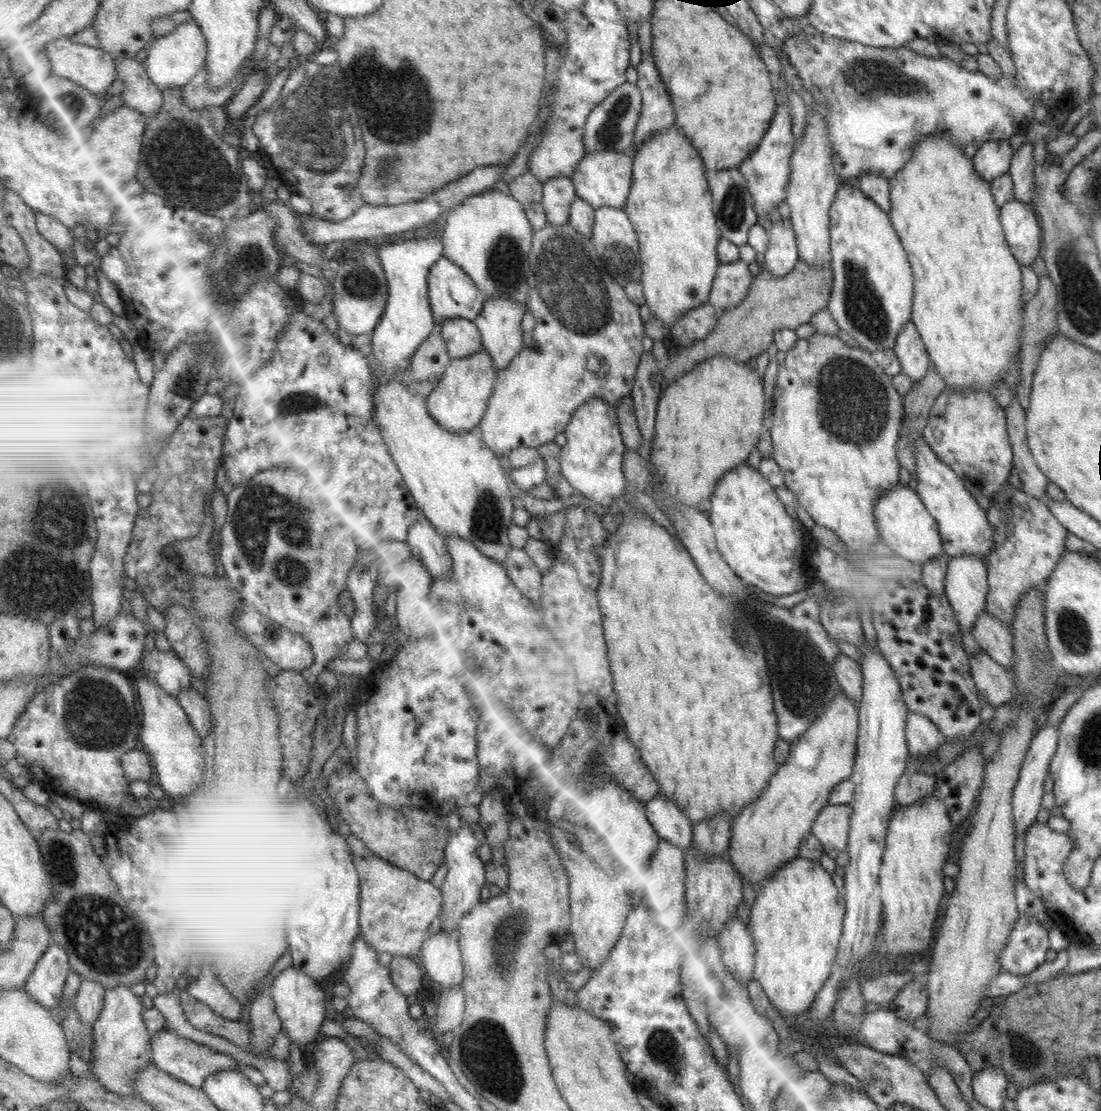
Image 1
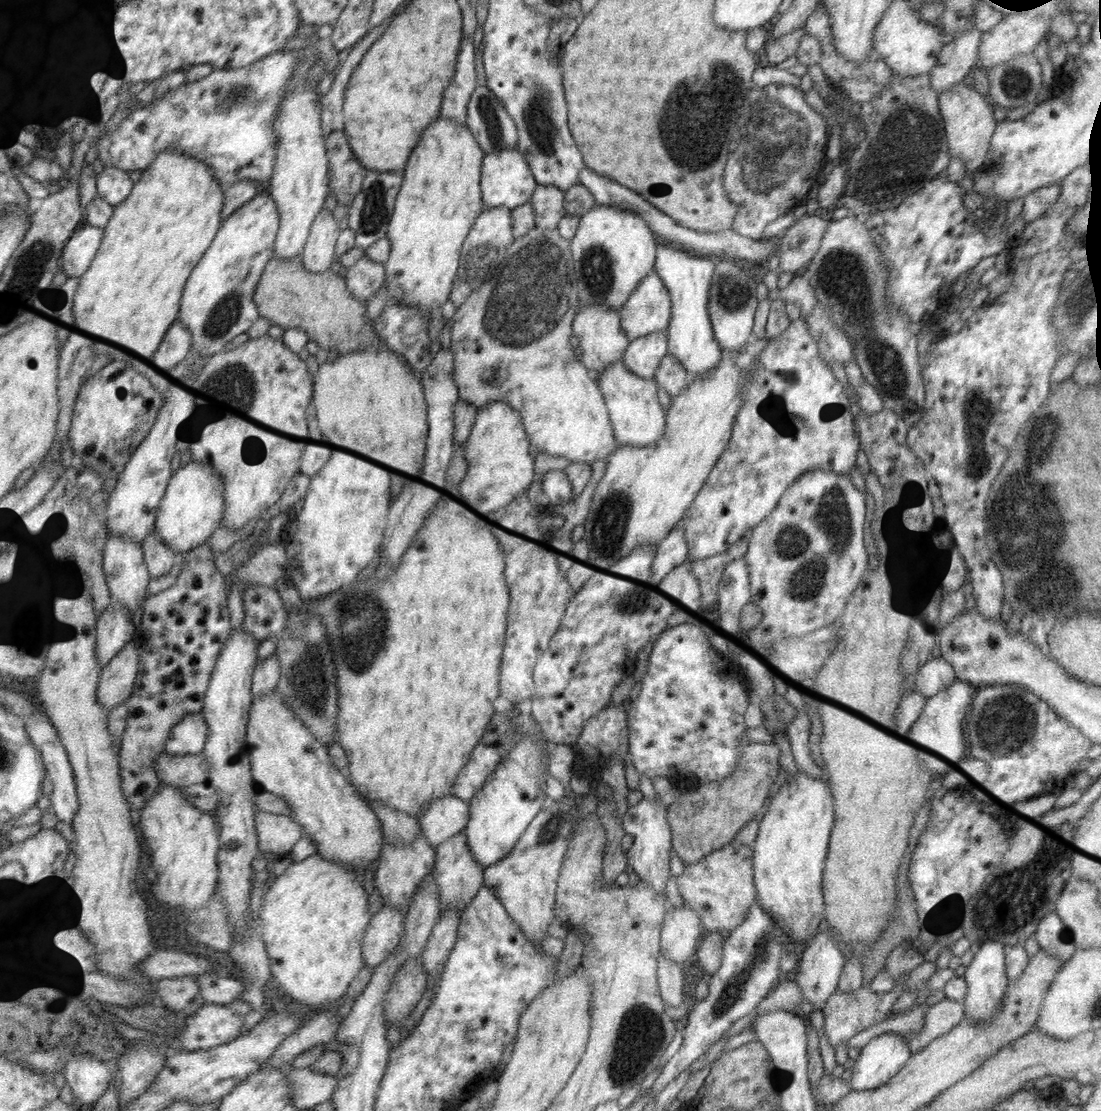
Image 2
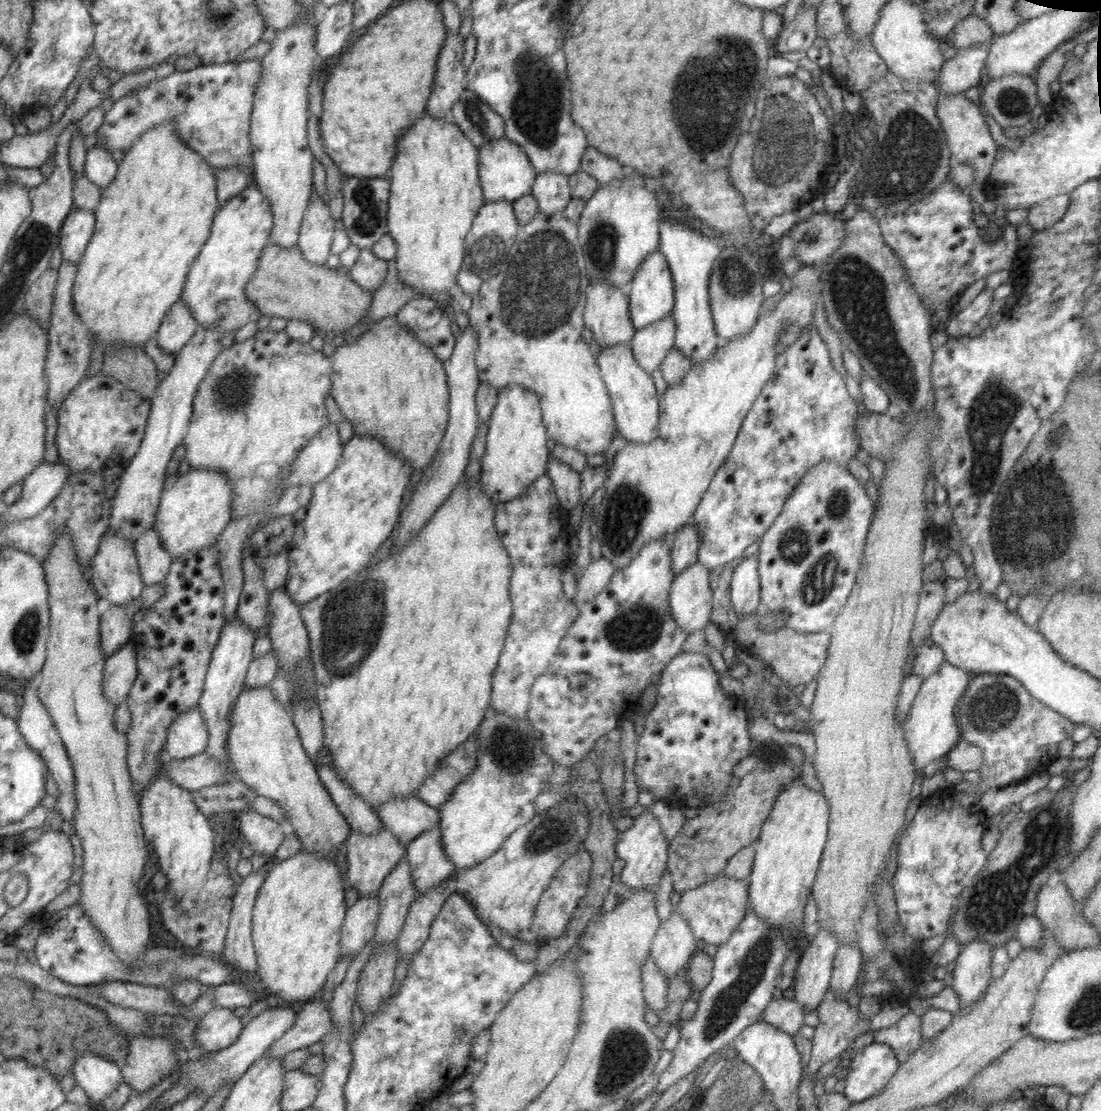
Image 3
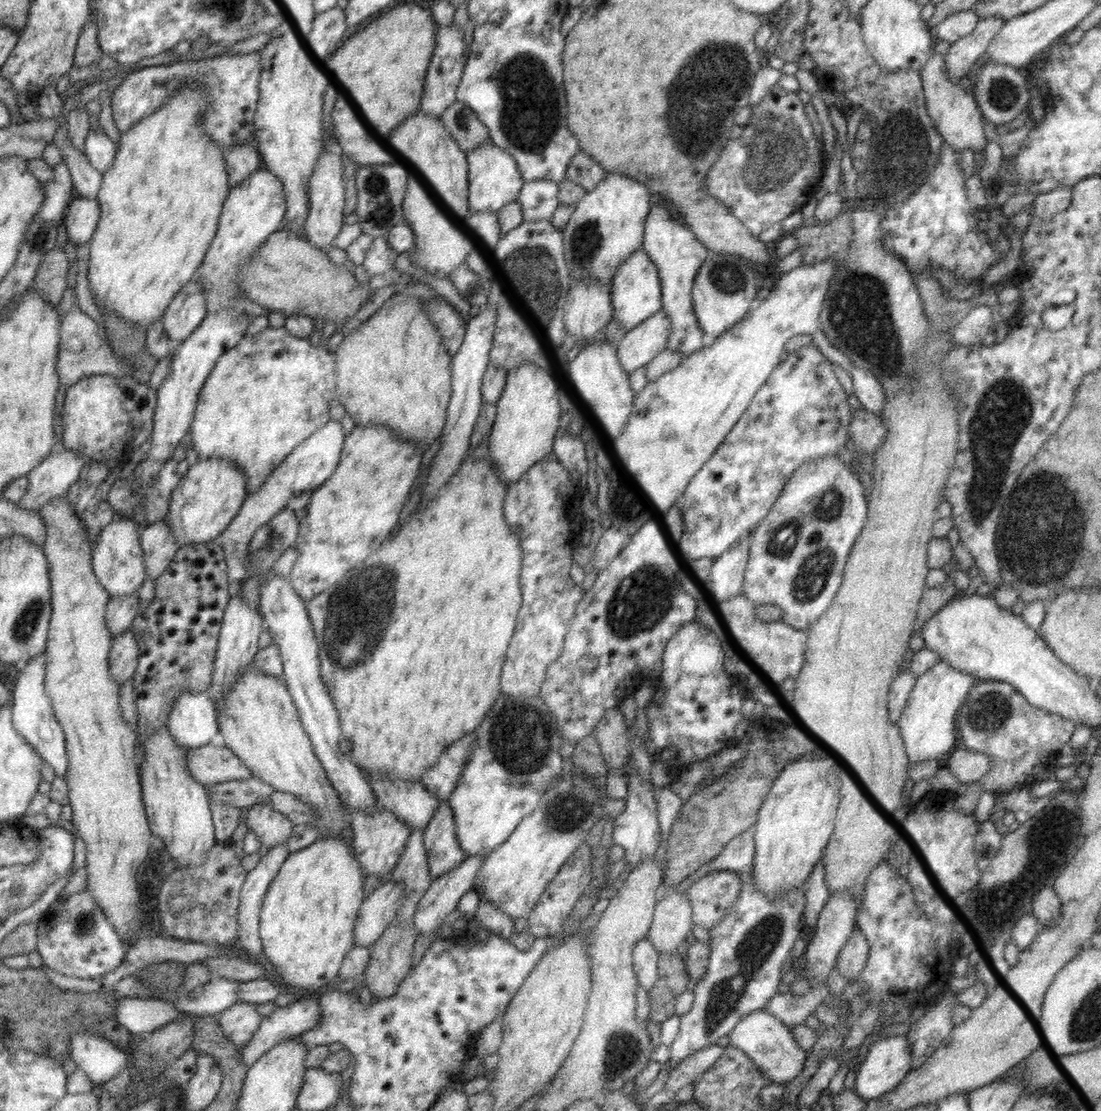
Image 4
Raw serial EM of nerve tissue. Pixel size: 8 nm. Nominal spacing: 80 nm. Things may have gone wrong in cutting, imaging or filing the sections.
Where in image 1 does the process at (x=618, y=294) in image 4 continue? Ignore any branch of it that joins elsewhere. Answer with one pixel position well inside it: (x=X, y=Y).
(x=451, y=293)

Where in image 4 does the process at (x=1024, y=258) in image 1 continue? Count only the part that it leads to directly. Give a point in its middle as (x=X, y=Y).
(x=83, y=216)

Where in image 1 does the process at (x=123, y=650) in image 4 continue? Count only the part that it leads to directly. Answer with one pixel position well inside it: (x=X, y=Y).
(x=994, y=686)

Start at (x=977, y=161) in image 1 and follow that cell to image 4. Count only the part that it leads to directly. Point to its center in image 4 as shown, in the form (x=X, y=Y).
(x=100, y=151)

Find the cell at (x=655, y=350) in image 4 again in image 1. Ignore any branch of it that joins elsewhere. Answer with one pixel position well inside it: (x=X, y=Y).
(x=462, y=337)

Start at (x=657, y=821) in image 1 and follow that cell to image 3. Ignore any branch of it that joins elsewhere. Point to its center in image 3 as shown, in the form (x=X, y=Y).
(x=407, y=819)

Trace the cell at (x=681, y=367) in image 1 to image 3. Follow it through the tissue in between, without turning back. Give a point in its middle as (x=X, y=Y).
(x=287, y=287)

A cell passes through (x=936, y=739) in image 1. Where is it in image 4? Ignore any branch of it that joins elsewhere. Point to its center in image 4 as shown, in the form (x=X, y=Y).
(x=193, y=724)

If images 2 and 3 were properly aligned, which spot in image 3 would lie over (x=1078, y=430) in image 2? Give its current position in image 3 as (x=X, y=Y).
(x=1094, y=434)

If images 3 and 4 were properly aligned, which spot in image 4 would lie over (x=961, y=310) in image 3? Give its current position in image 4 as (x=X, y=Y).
(x=965, y=316)

